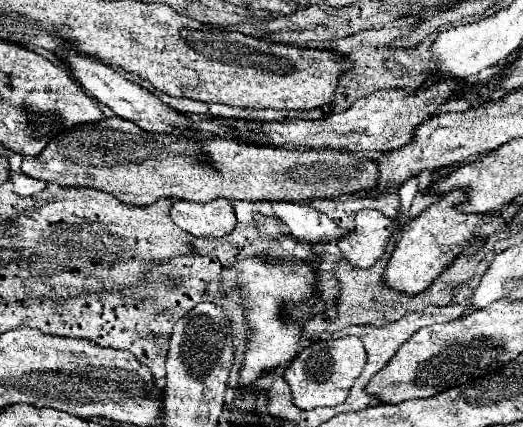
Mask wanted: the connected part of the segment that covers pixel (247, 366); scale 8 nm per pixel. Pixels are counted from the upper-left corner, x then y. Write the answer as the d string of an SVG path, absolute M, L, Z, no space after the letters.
M244 259L232 269L222 273L222 293L230 293L234 287L240 289L240 303L248 309L246 323L250 329L246 353L244 353L244 367L240 371L240 383L252 385L256 377L264 371L264 365L280 365L292 361L298 353L298 339L302 329L298 325L286 325L280 319L280 307L286 303L300 303L300 301L314 301L314 311L322 311L324 303L312 297L312 267L310 265L296 265L296 263L268 263L262 259Z

